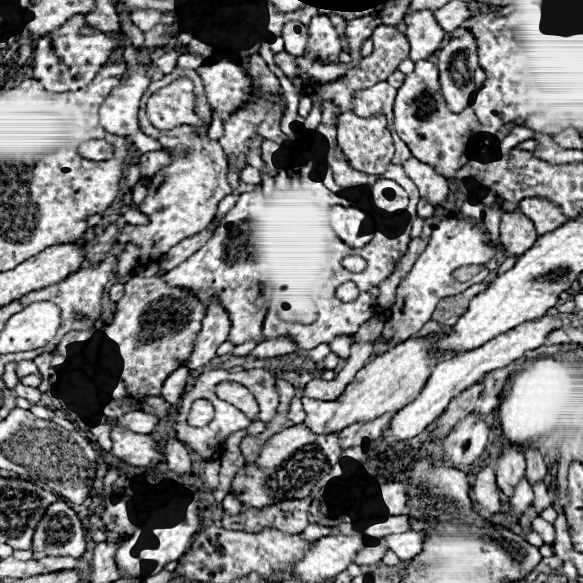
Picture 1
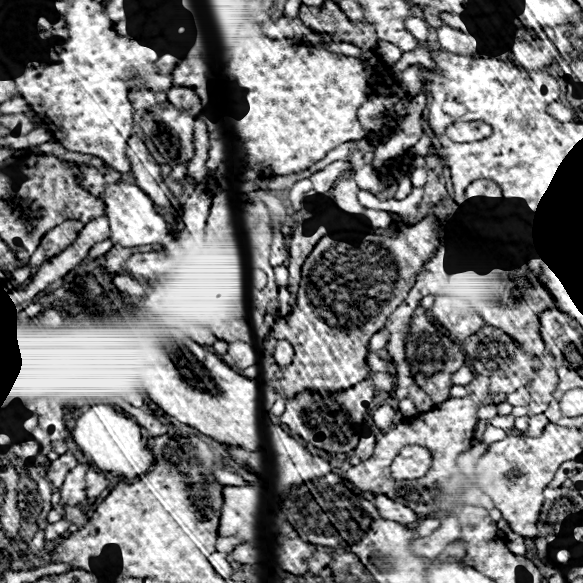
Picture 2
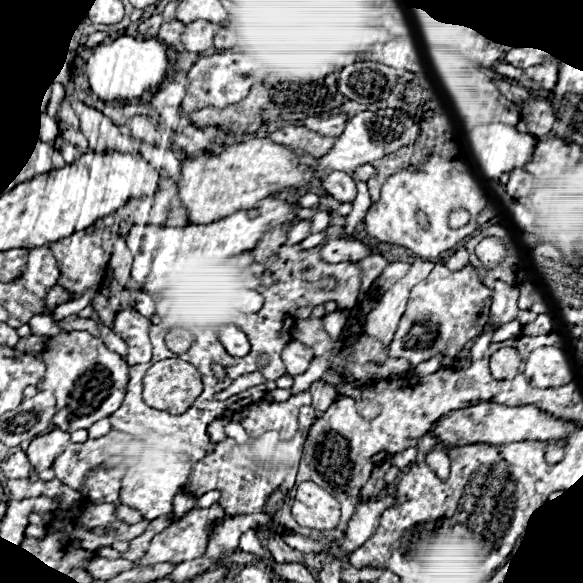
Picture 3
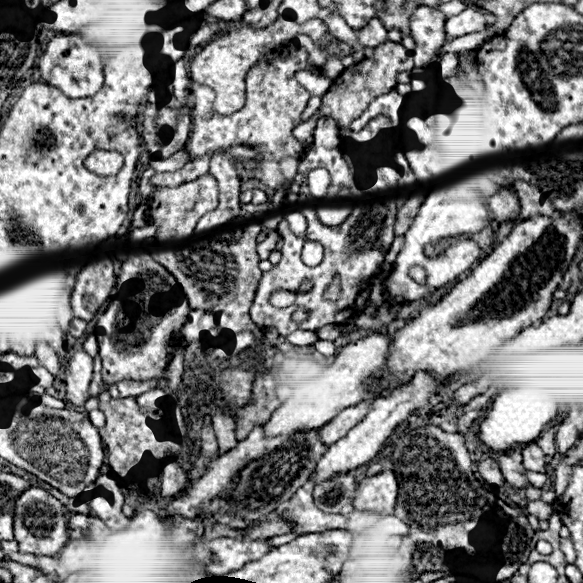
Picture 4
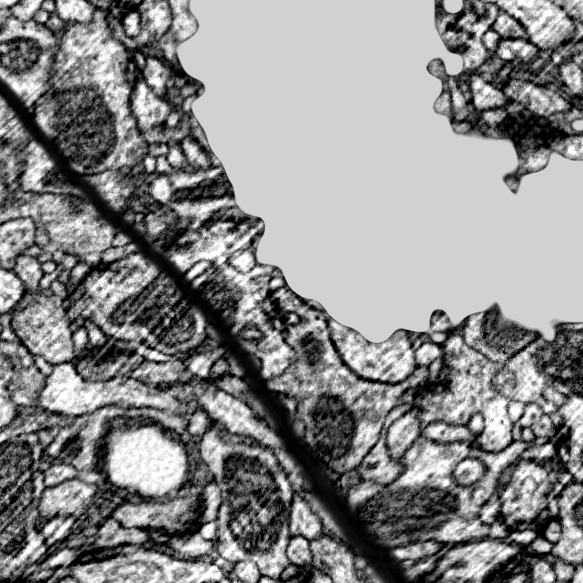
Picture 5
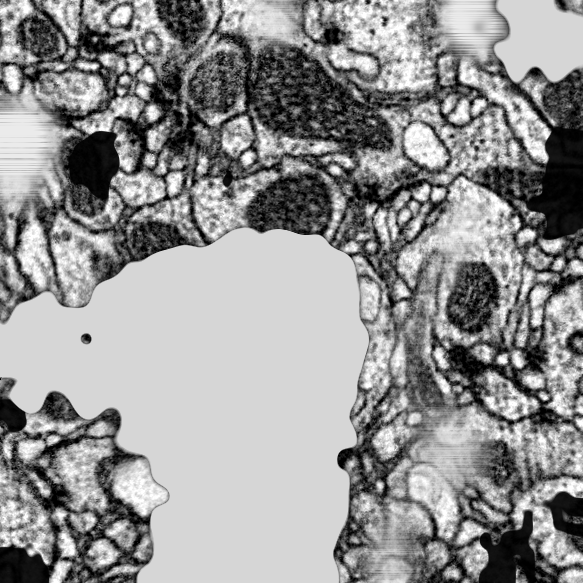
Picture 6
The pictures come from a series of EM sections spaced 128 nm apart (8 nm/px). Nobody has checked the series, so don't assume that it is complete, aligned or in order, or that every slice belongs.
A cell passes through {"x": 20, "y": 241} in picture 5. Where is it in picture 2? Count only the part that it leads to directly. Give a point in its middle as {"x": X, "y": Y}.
{"x": 0, "y": 261}

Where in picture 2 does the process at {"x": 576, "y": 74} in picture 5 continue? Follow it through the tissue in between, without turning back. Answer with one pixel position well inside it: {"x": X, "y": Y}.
{"x": 537, "y": 55}

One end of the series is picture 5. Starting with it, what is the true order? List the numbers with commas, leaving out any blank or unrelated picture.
5, 6, 2, 4, 1, 3

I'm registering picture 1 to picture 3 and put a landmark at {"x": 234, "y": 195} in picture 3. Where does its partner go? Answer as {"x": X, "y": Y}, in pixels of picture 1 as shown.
{"x": 409, "y": 349}

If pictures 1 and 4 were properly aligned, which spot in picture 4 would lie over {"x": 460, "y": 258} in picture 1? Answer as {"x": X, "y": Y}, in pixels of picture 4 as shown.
{"x": 445, "y": 235}

